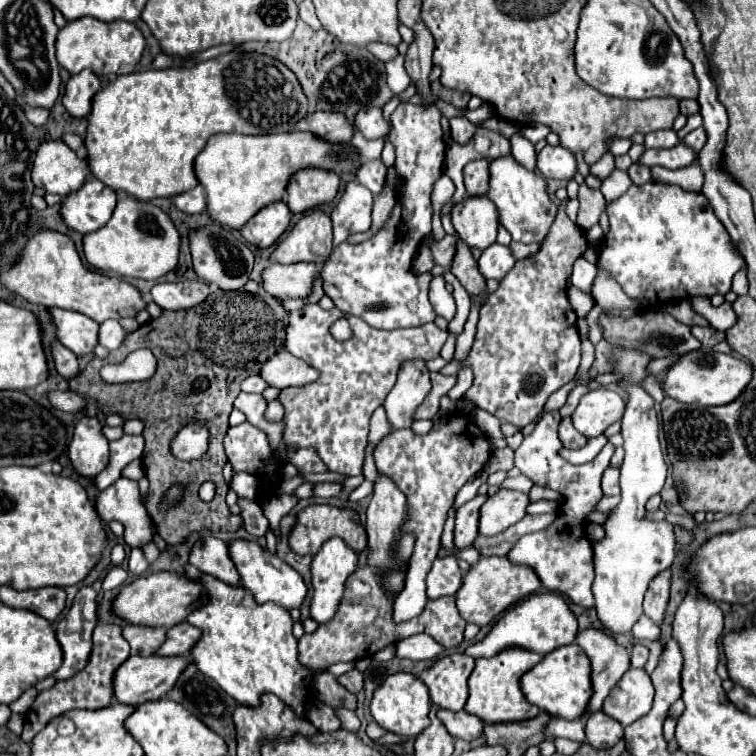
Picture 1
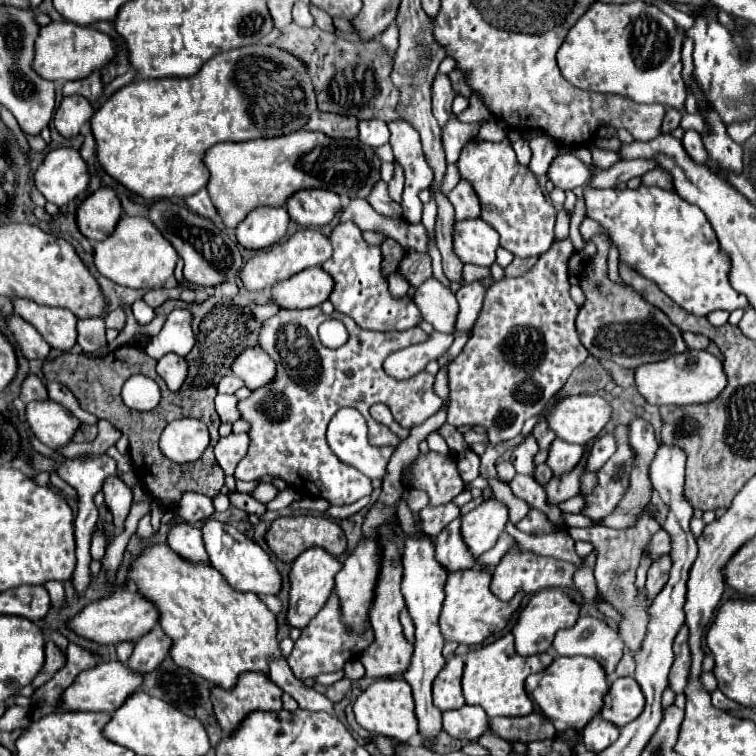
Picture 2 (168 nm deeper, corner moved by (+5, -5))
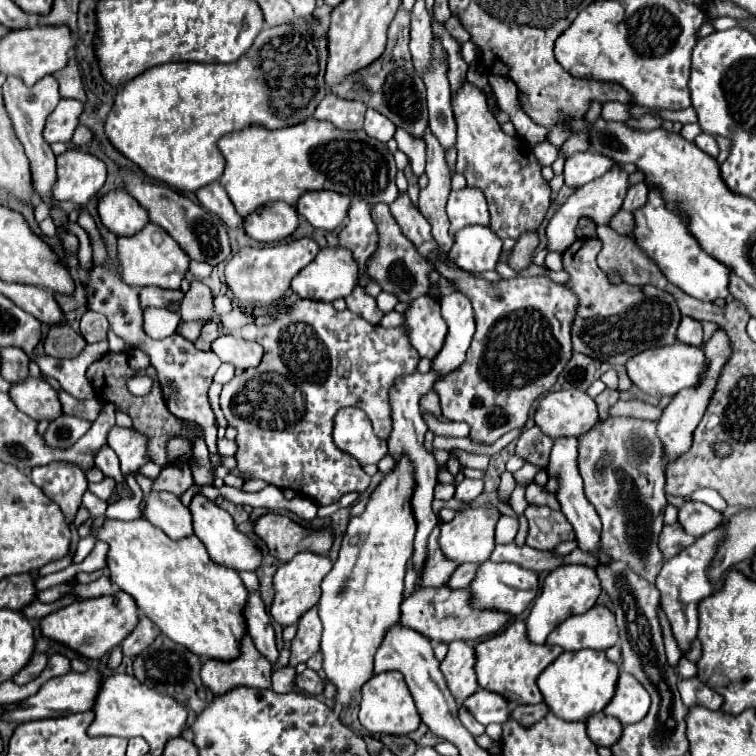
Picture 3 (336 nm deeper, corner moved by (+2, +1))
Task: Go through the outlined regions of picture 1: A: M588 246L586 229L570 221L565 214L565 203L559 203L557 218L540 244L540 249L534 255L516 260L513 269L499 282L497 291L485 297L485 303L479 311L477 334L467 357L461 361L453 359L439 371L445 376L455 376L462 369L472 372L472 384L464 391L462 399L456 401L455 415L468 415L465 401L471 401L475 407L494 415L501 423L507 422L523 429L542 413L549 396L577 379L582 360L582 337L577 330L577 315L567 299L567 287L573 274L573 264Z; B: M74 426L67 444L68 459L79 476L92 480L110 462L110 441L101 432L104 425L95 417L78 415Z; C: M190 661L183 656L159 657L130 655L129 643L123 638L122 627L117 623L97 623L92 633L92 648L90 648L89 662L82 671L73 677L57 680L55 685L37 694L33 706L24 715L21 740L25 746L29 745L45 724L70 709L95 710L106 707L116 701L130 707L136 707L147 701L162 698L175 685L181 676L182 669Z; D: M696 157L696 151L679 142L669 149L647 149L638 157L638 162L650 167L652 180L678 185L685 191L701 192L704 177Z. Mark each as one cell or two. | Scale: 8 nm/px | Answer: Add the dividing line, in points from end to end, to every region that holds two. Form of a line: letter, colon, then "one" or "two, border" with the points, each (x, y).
A: one
B: one
C: two, border (130, 655), (112, 674), (113, 700)
D: two, border (695, 162), (679, 168), (667, 168), (659, 165), (654, 165), (650, 168)

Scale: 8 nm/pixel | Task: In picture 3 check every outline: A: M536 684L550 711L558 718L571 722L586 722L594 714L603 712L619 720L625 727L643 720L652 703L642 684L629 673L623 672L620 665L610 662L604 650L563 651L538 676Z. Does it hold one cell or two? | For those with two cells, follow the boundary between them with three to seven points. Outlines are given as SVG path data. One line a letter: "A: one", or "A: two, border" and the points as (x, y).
A: two, border (621, 670), (615, 684), (615, 691), (602, 711)

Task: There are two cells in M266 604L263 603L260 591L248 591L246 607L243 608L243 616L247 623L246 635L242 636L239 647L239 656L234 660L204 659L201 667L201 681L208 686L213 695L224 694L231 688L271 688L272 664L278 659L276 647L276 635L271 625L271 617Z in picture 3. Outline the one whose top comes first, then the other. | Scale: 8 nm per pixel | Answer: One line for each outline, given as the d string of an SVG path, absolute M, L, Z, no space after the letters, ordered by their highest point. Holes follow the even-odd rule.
M248 591L246 607L243 608L243 616L247 623L247 631L251 635L255 647L263 657L267 657L271 664L278 659L276 647L276 635L271 625L271 617L266 604L263 603L260 591Z
M249 633L242 636L239 650L239 656L234 660L203 660L201 681L213 695L236 687L271 688L271 661L257 650Z

